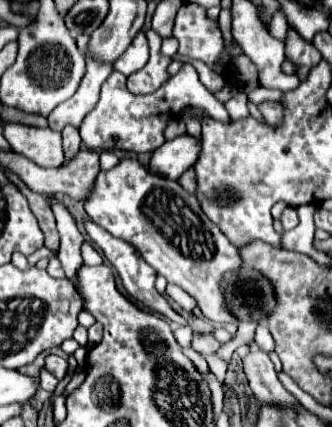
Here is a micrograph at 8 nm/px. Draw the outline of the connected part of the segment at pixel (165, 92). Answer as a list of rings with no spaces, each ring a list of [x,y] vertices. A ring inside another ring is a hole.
[[[184,65],[180,69],[180,73],[176,73],[174,77],[168,79],[166,85],[162,85],[158,91],[154,91],[152,95],[134,95],[126,89],[126,77],[118,71],[114,71],[106,83],[102,85],[102,93],[100,93],[100,101],[94,107],[94,111],[90,111],[90,115],[86,115],[86,119],[80,125],[80,135],[82,135],[82,143],[86,147],[90,147],[92,151],[98,149],[124,149],[124,151],[132,151],[132,153],[150,153],[156,147],[160,147],[164,143],[164,127],[168,123],[168,119],[172,117],[174,111],[184,111],[188,105],[200,105],[202,109],[206,109],[206,113],[218,121],[228,123],[230,117],[224,109],[224,105],[200,83],[198,73],[192,65]]]

